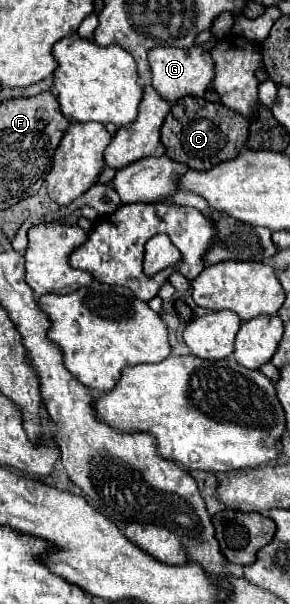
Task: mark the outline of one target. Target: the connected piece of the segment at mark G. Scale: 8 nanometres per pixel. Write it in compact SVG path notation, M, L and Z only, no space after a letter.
M200 45L178 49L178 47L154 47L148 51L148 61L152 69L152 87L170 103L194 95L204 97L206 89L214 81L214 61L208 51L204 51Z

